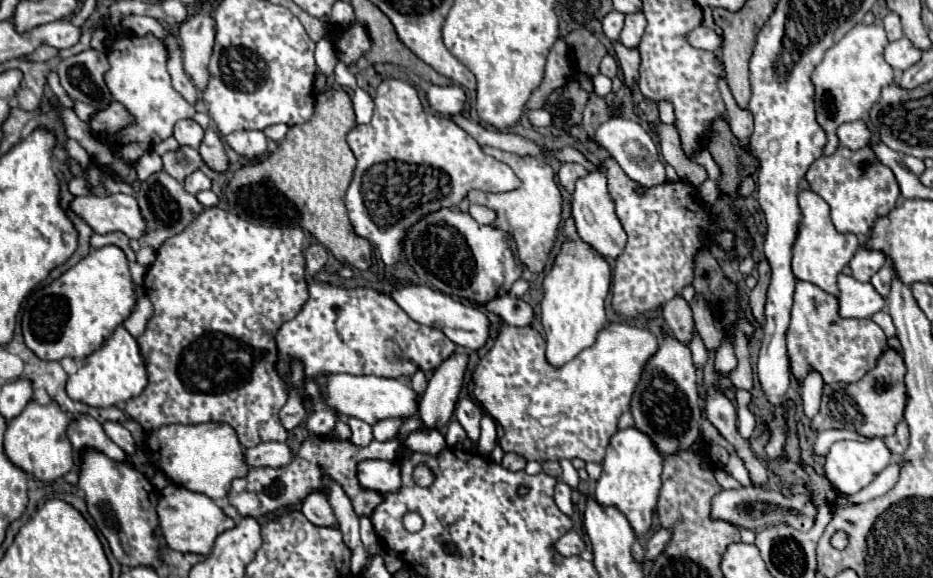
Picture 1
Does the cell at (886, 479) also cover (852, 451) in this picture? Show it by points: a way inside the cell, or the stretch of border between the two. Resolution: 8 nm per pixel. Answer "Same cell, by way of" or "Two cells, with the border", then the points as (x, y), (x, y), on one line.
Two cells, with the border (847, 496), (855, 495), (871, 484), (876, 475), (897, 458)

